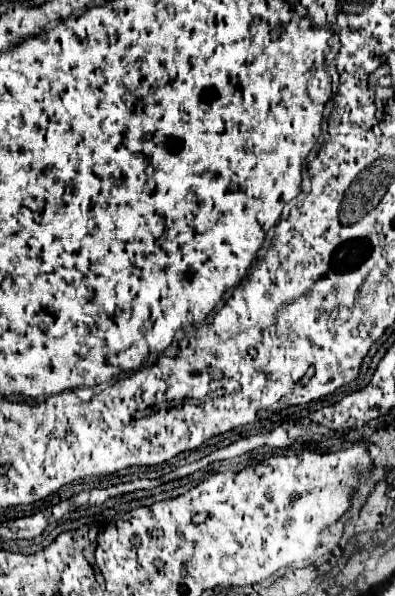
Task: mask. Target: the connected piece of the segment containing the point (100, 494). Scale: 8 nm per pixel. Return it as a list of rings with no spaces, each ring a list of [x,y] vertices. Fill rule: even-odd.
[[[109,488],[91,490],[88,506],[100,506],[104,504],[108,499],[110,499],[107,498],[107,496],[109,496]]]

